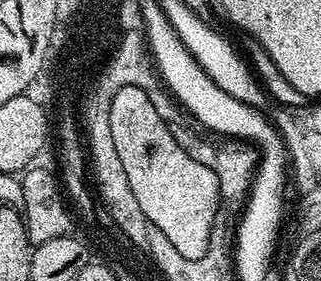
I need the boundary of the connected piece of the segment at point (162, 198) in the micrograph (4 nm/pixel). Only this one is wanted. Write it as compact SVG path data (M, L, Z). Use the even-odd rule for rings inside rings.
M121 88L114 96L114 104L110 104L110 136L114 136L114 148L122 160L122 169L130 179L130 189L138 199L138 208L142 208L145 218L151 226L158 228L178 252L193 257L204 251L208 240L215 210L222 199L222 189L216 179L215 173L180 148L178 141L171 135L171 129L166 122L158 116L158 111L150 104L150 99L142 88Z

